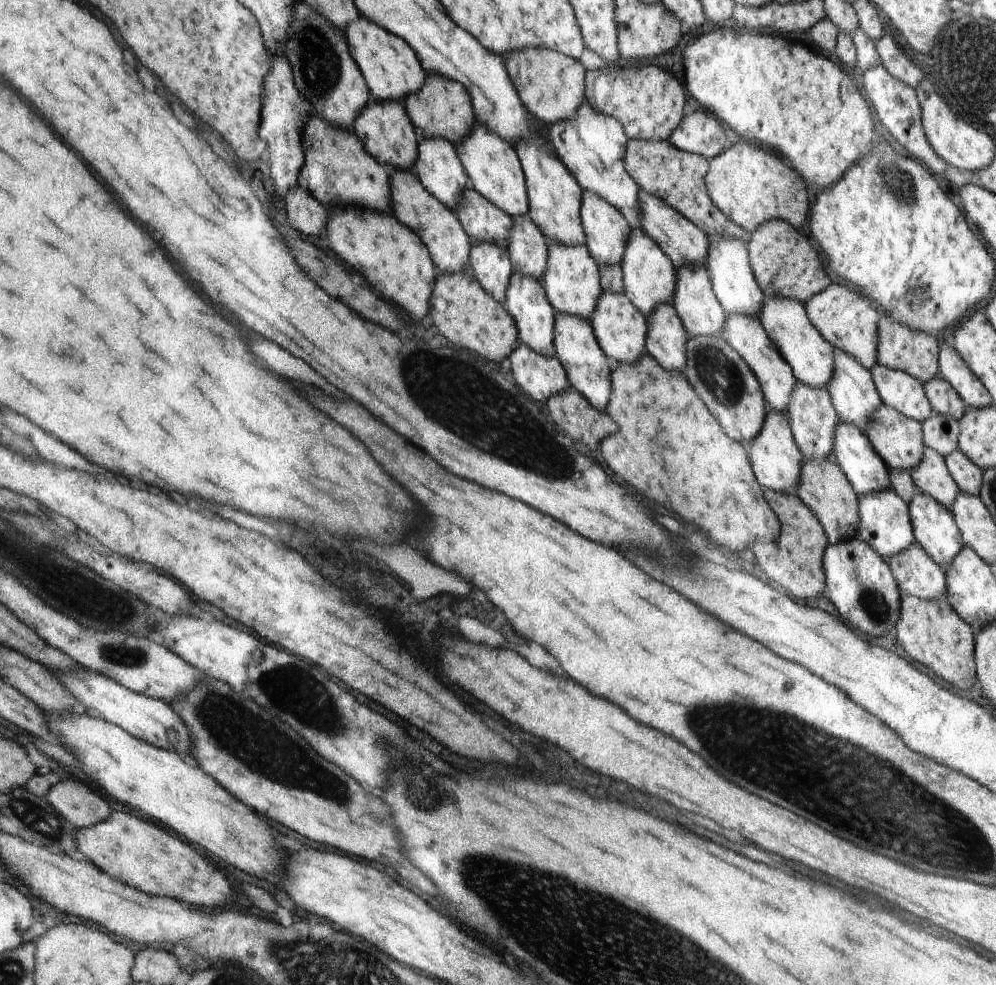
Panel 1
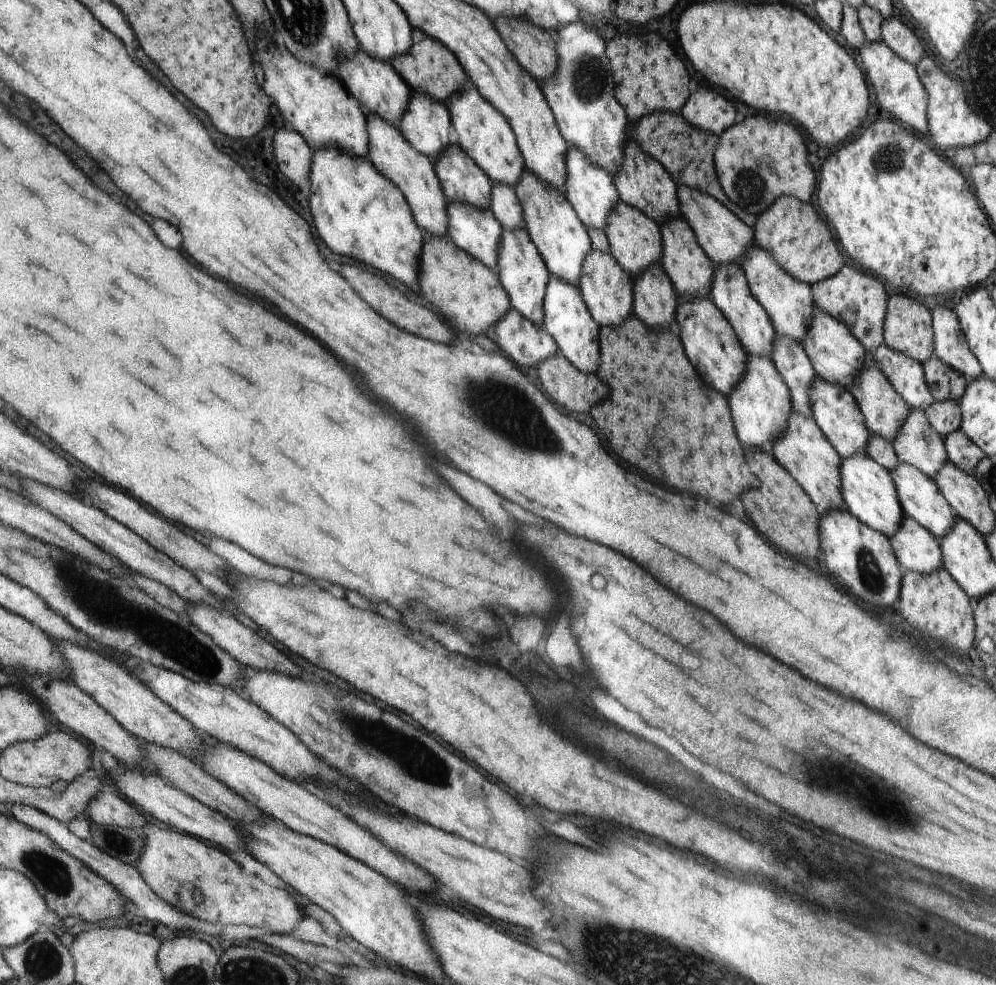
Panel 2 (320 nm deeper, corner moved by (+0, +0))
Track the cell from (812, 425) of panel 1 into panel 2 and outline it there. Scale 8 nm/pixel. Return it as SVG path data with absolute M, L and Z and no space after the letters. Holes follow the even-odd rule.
M776 334L771 359L792 392L793 413L812 417L810 390L818 376L802 345L788 335Z

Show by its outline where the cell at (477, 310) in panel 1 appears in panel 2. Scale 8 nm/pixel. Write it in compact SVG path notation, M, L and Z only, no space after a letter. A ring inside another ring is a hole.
M448 235L430 237L426 241L426 268L422 260L420 290L424 298L448 318L450 324L474 336L486 328L491 331L494 324L512 309L512 300L502 286L500 275L462 250Z

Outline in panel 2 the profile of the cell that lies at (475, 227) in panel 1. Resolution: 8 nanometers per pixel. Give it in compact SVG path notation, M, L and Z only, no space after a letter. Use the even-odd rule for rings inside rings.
M455 142L448 152L433 158L437 177L449 203L454 201L488 209L493 181Z

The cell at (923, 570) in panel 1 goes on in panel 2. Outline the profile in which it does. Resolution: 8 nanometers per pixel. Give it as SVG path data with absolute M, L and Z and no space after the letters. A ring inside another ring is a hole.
M906 514L903 515L900 528L889 538L889 541L903 574L908 571L928 574L942 566L941 548L938 539Z

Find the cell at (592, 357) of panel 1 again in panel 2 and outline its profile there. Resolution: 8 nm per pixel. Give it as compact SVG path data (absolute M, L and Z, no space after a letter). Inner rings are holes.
M551 278L550 294L546 299L546 326L543 328L557 341L558 350L578 370L596 372L600 366L601 348L598 348L598 324L590 314L581 290L564 279Z

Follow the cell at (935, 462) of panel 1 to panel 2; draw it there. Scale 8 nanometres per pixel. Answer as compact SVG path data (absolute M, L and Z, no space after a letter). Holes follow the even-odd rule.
M910 408L905 422L902 423L891 443L900 463L911 464L916 469L921 470L926 476L933 479L938 469L947 460L942 438L939 432L930 426L929 418L925 411Z

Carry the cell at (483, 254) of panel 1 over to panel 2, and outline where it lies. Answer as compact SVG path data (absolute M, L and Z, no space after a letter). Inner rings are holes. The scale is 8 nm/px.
M454 201L448 204L448 215L448 226L450 226L448 236L452 239L452 242L457 243L462 250L473 255L474 258L477 258L480 262L485 263L487 267L497 272L504 227L497 221L493 211L490 208L481 209L468 203Z

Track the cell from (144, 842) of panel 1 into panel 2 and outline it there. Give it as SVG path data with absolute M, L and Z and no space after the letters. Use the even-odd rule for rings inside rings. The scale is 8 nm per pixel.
M156 826L144 828L146 846L136 869L145 883L172 906L186 910L206 924L266 926L272 928L272 932L282 935L291 934L300 925L304 912L298 908L296 900L282 888L272 888L258 876L244 874L232 858L194 836L164 828L160 830Z

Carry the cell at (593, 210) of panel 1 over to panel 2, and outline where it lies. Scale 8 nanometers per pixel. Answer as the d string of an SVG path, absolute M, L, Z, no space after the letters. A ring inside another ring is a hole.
M574 147L567 155L568 178L564 195L573 205L586 228L594 227L604 230L608 222L608 214L616 208L620 200L614 178L605 168L594 163L585 151Z

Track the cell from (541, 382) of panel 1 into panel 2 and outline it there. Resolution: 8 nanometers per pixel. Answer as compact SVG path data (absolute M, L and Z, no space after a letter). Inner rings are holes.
M513 308L494 324L492 336L496 336L496 344L518 366L536 368L542 361L549 360L559 352L557 341L545 329L539 329L521 311Z

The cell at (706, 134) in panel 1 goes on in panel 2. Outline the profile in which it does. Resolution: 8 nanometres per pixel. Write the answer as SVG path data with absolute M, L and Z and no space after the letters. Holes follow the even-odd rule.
M696 87L680 113L687 123L718 136L732 126L736 118L732 102L708 88L700 87Z

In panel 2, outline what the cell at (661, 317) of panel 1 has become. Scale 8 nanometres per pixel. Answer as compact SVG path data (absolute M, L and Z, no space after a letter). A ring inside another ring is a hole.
M660 263L650 266L634 284L635 302L633 315L650 328L662 328L674 322L678 302L674 294L673 281L664 274Z

